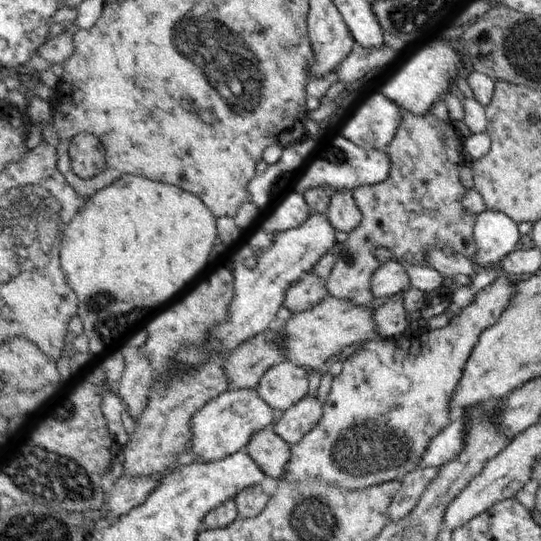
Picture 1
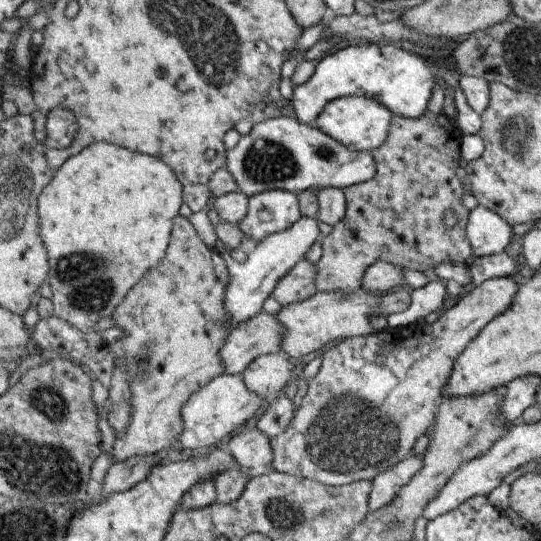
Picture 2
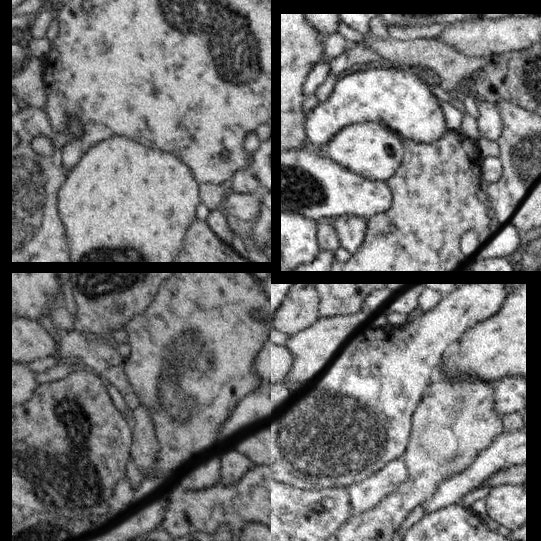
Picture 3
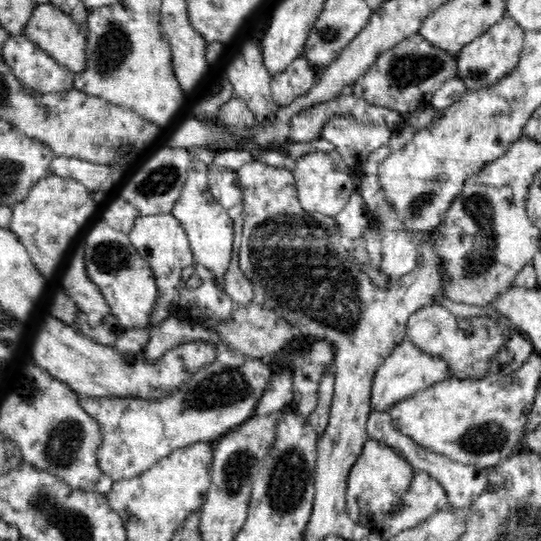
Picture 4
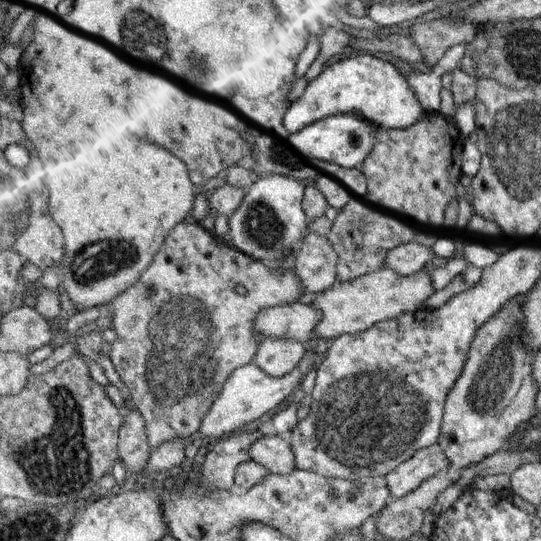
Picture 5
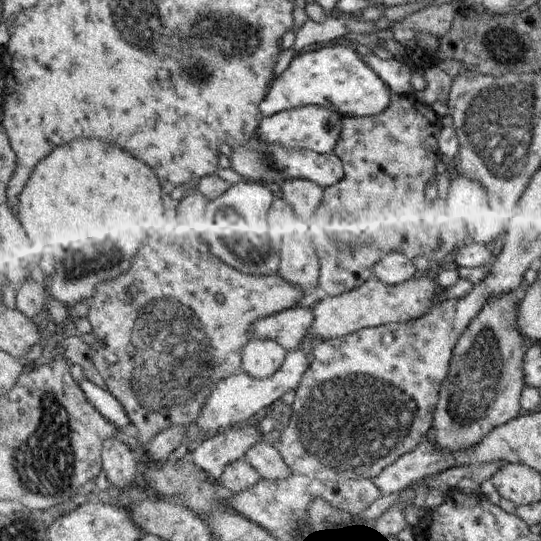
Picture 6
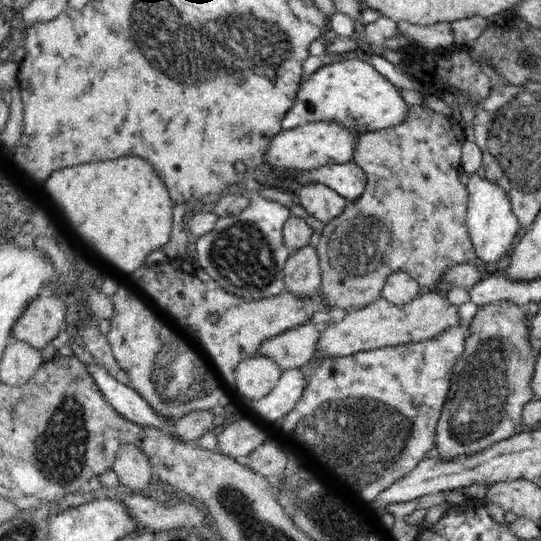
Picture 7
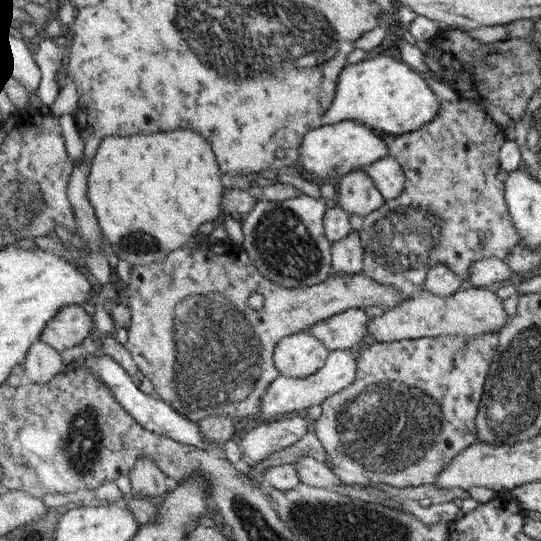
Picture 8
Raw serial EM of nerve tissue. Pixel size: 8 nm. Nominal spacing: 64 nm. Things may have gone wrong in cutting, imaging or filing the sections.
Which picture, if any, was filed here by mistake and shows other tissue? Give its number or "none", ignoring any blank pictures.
4

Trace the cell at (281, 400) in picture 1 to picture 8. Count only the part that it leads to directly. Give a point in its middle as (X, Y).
(301, 356)

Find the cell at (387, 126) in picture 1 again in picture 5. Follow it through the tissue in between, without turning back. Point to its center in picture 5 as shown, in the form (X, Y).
(348, 140)

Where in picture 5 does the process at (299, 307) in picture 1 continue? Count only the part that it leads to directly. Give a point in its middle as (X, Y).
(318, 263)

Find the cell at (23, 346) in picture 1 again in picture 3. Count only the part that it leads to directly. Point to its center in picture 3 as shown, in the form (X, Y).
(24, 340)

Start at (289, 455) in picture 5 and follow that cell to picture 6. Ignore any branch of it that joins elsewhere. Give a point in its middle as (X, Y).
(268, 461)

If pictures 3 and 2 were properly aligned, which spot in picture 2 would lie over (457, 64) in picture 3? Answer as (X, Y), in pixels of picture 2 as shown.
(439, 40)

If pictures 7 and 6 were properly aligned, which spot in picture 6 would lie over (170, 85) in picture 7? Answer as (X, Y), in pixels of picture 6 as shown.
(151, 73)

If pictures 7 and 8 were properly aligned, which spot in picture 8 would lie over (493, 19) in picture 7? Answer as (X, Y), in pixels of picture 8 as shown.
(534, 22)

